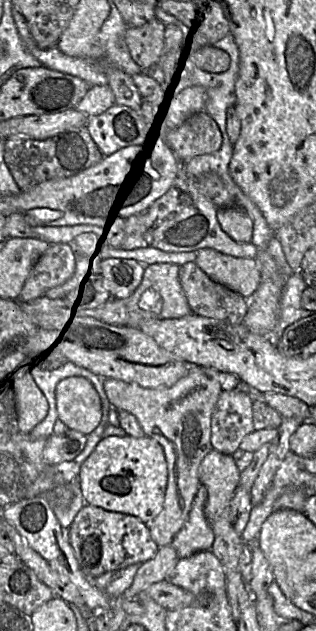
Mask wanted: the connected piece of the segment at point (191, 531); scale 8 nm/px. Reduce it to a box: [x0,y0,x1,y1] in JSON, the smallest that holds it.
[171,485,214,559]

